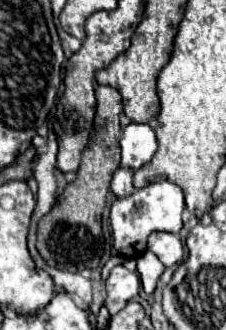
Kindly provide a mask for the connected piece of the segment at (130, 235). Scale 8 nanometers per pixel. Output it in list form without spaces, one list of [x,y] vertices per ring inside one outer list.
[[[167,180],[139,188],[125,198],[117,198],[111,204],[111,214],[109,214],[115,250],[125,258],[141,256],[147,248],[147,238],[151,232],[177,234],[183,228],[183,222],[181,222],[183,210],[185,210],[183,192],[179,190],[179,186],[175,186],[173,182],[167,182]]]

